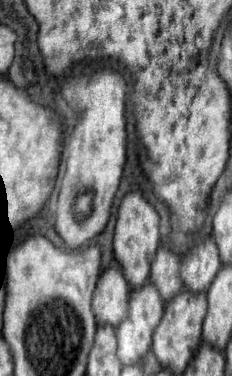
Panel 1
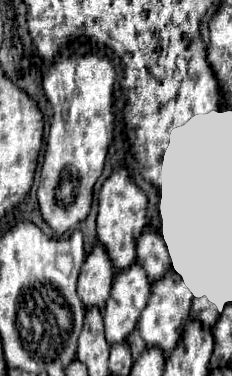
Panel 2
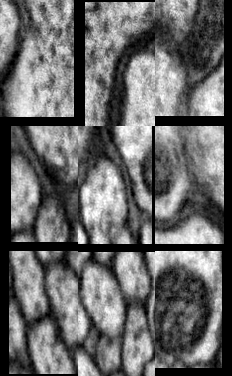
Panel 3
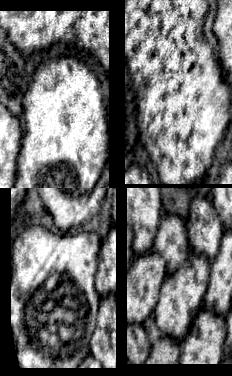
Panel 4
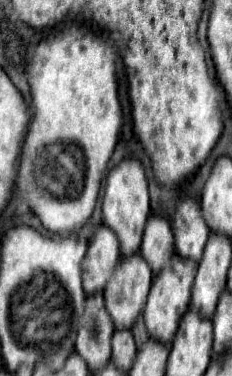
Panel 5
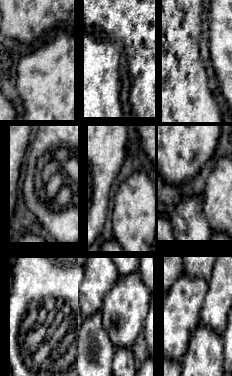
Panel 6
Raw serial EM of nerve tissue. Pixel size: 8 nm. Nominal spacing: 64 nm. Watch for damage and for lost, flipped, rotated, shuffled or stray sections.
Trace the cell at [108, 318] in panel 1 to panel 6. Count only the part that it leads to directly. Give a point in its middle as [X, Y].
[102, 273]

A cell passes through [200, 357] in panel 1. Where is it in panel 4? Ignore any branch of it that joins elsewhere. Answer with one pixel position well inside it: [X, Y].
[201, 355]

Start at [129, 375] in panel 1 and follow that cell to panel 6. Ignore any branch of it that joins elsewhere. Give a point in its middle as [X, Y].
[124, 362]

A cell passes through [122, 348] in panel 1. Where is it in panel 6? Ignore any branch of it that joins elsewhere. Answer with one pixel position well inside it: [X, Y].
[125, 312]

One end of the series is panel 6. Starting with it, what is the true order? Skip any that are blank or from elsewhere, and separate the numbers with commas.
6, 5, 4, 3, 2, 1

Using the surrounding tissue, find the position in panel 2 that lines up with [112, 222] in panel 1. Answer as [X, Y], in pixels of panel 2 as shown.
[95, 208]

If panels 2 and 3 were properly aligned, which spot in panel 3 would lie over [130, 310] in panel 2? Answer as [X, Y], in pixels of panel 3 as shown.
[98, 311]

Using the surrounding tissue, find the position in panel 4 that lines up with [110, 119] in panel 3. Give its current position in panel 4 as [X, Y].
[134, 123]

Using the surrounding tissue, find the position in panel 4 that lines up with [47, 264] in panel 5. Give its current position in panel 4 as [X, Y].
[60, 264]

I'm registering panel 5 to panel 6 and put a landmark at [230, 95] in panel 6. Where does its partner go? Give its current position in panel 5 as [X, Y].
[227, 85]

